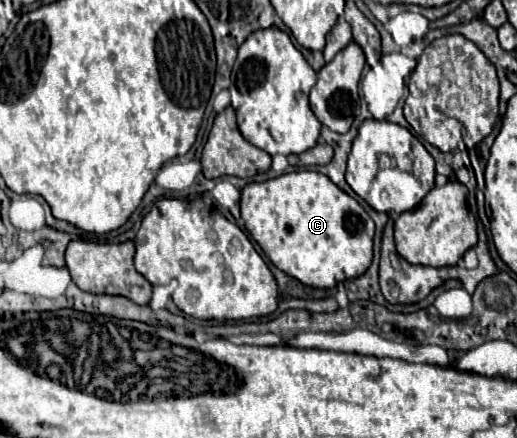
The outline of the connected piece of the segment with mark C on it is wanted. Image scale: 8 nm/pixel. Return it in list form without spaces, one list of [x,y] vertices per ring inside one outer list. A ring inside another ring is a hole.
[[[304,169],[284,173],[262,183],[248,183],[242,191],[240,211],[244,211],[244,227],[262,247],[266,257],[280,271],[296,277],[304,285],[332,289],[336,287],[336,283],[358,277],[370,267],[374,221],[354,197],[344,193],[338,185],[332,185],[332,181],[324,177],[324,173]]]

